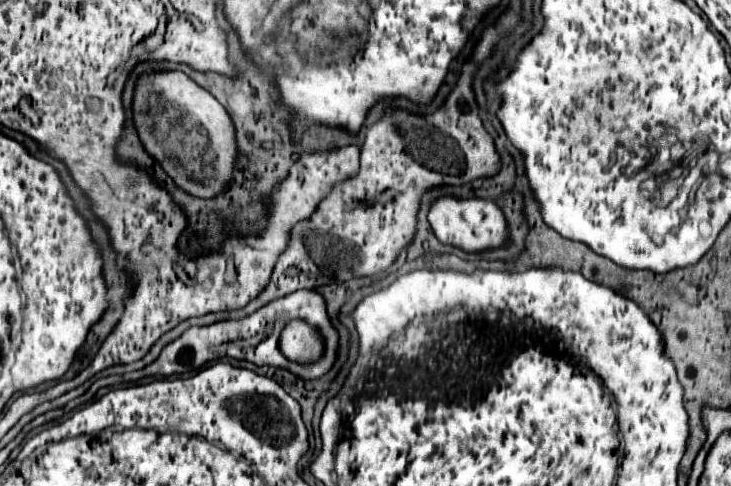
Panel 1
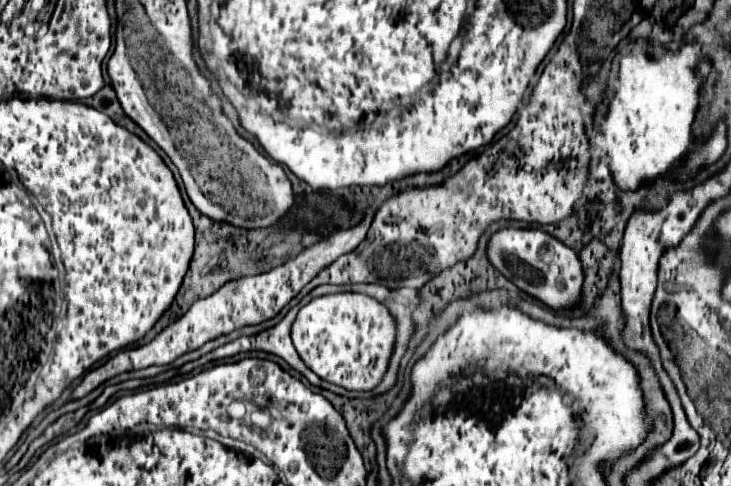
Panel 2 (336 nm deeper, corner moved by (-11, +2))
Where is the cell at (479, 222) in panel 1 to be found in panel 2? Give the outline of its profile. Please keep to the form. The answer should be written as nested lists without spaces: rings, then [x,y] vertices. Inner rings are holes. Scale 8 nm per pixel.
[[[507,227],[495,231],[487,243],[487,257],[503,277],[553,309],[573,307],[581,297],[583,271],[577,253],[541,229]]]

